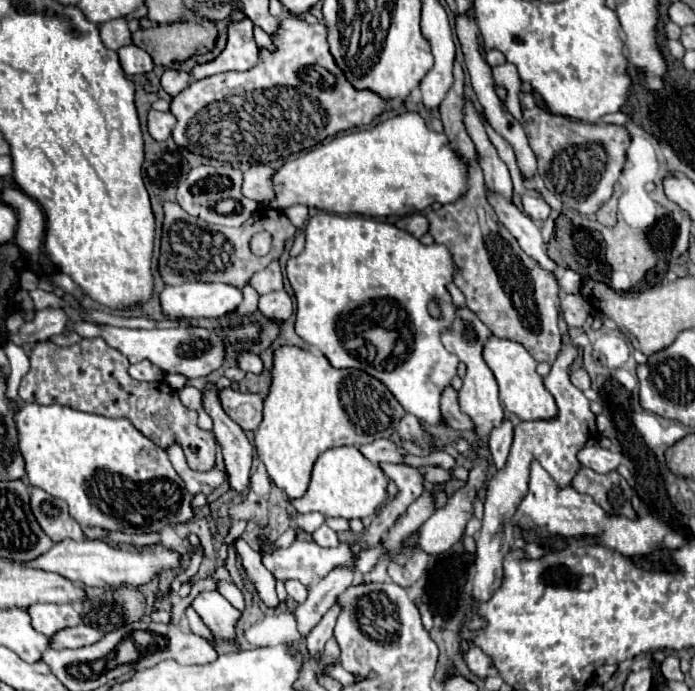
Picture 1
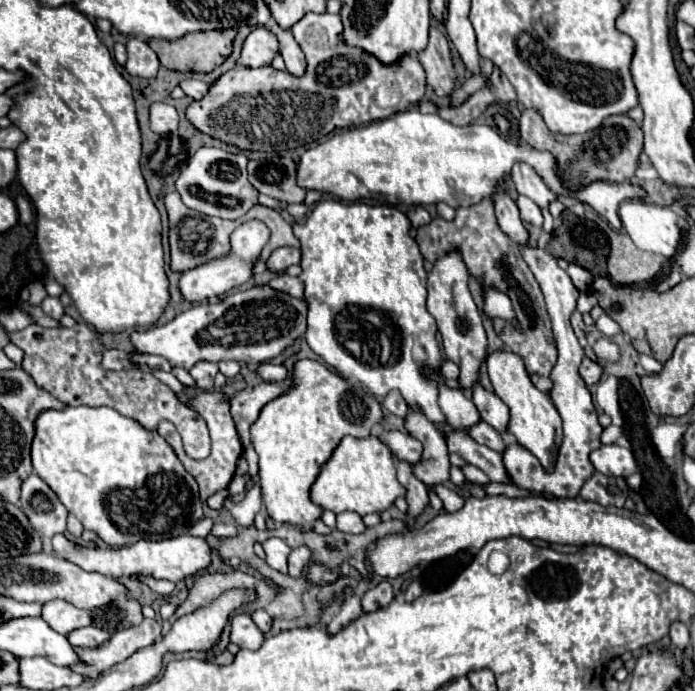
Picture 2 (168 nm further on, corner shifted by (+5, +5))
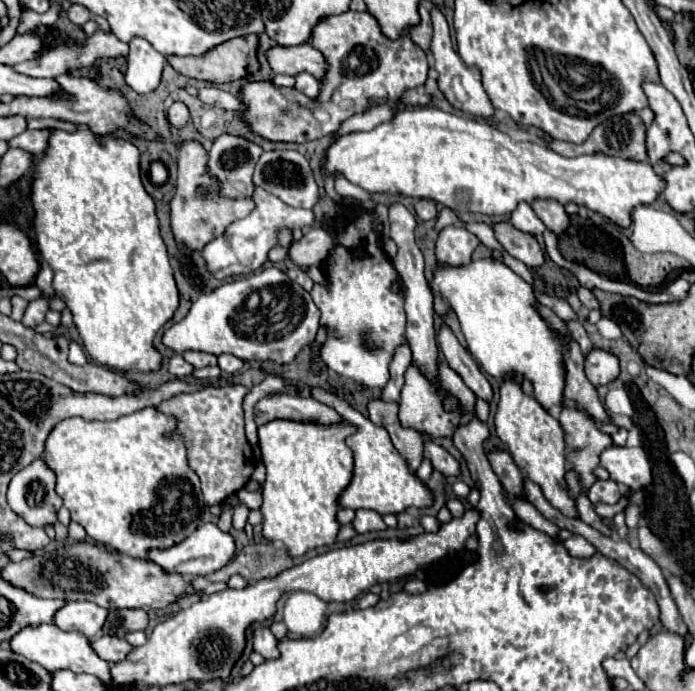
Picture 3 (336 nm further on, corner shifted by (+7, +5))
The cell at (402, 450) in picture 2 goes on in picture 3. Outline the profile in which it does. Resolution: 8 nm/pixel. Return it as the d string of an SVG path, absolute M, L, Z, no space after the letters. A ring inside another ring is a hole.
M424 435L424 457L428 457L434 465L434 469L438 469L440 473L444 473L446 477L458 477L460 475L460 461L454 459L446 449L438 447L436 443L432 443L426 435Z

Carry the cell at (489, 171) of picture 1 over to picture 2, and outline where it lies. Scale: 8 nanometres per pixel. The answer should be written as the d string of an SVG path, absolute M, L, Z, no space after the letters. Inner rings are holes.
M498 181L496 191L494 191L494 205L496 205L496 219L500 229L516 243L526 243L528 241L528 231L522 225L520 213L512 197L508 195L506 183Z

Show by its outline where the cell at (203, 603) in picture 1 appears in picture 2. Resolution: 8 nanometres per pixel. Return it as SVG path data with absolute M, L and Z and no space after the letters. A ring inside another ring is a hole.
M234 615L230 623L230 641L242 649L258 649L264 635L248 615Z

